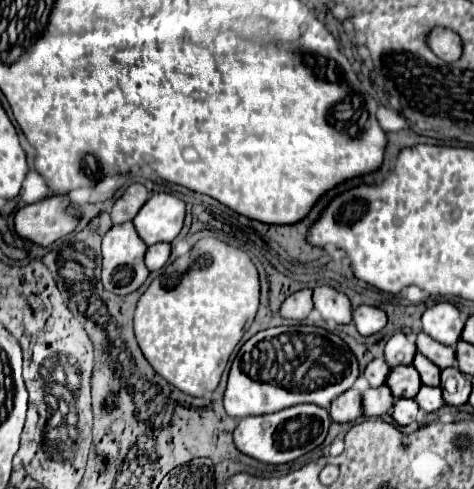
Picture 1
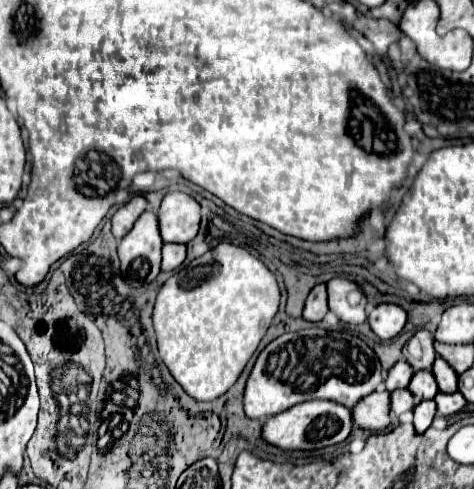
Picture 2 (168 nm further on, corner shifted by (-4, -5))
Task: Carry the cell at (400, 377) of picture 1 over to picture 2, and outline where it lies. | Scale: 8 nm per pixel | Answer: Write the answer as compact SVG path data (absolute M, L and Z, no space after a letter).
M416 371L410 379L410 385L408 385L408 391L414 395L416 403L424 401L424 399L432 399L438 389L436 389L436 381L432 377L430 371Z

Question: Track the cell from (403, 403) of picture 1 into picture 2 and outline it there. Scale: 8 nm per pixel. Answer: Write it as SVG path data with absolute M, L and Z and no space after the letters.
M422 401L414 407L414 427L416 433L424 433L428 429L428 425L432 423L436 415L436 403L434 401Z

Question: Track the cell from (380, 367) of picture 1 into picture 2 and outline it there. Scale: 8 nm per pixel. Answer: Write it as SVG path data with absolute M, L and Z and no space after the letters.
M398 361L388 371L388 377L386 377L384 385L386 385L388 391L394 391L394 389L400 389L400 387L406 387L408 381L410 381L410 377L412 377L412 367L406 361Z

